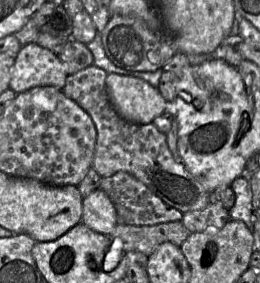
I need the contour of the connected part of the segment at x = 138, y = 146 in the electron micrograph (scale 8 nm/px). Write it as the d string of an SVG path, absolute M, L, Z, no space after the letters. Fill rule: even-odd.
M92 65L68 75L62 89L64 95L83 108L95 124L97 138L93 169L101 177L109 177L119 171L127 172L145 184L167 205L183 214L205 208L210 203L209 192L187 170L184 163L172 154L166 134L153 123L132 123L116 112L106 90L107 75L105 70Z

